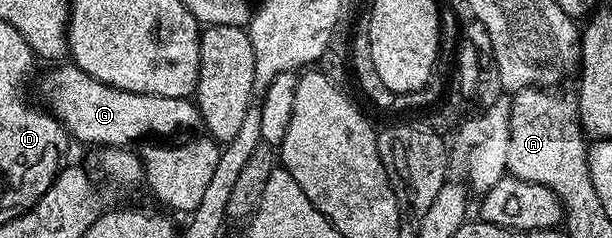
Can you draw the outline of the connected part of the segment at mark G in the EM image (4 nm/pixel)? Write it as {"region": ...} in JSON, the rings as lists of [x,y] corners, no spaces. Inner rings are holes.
{"region":[[[70,62],[45,73],[39,80],[39,92],[43,95],[42,103],[74,139],[76,136],[83,144],[99,144],[103,148],[127,148],[147,141],[171,142],[186,137],[191,134],[186,132],[198,129],[201,124],[194,99],[165,98],[165,94],[137,94],[114,88]]]}

